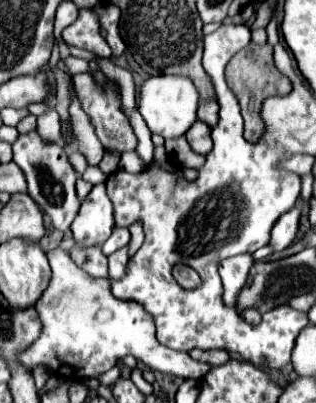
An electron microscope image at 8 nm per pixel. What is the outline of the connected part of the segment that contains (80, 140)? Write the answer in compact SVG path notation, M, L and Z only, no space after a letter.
M73 93L73 101L71 101L71 107L69 107L69 115L71 115L71 121L73 121L73 133L75 133L75 147L87 157L89 165L99 166L103 153L103 145L99 143L93 127L91 127L91 121L89 117L81 111L81 105L79 101L75 99L75 93Z

